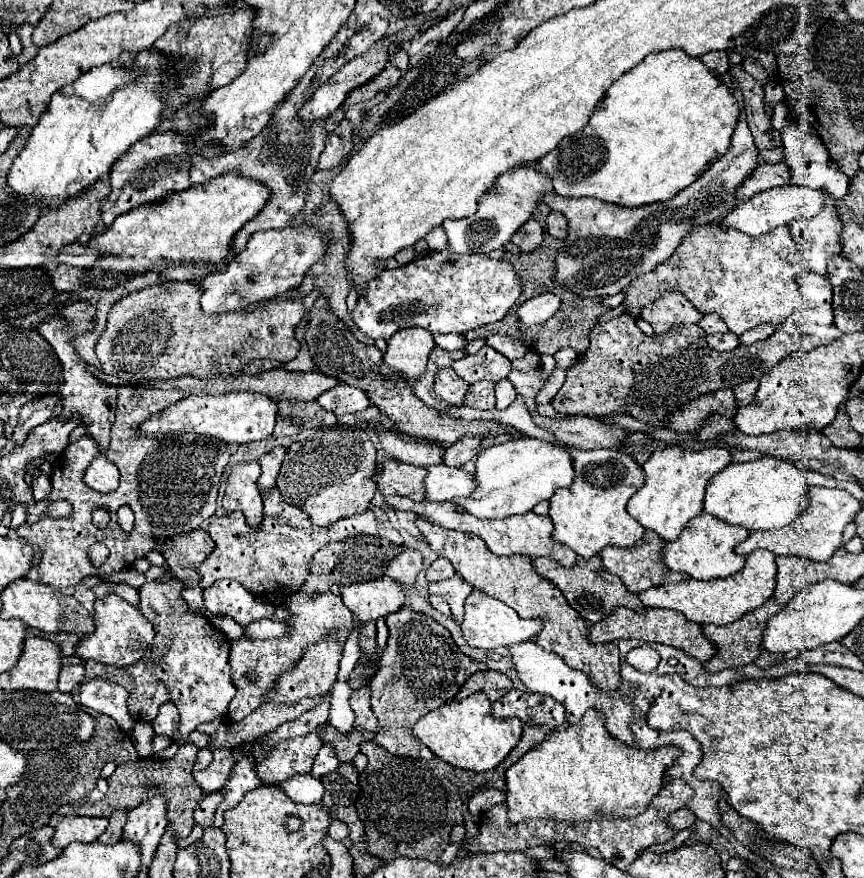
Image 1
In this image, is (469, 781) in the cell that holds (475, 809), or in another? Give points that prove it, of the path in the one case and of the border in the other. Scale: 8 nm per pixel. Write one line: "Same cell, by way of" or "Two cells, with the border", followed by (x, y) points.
Two cells, with the border (468, 811), (468, 804), (471, 800), (471, 797), (473, 797), (473, 795), (476, 795), (479, 791), (490, 788), (506, 790)

